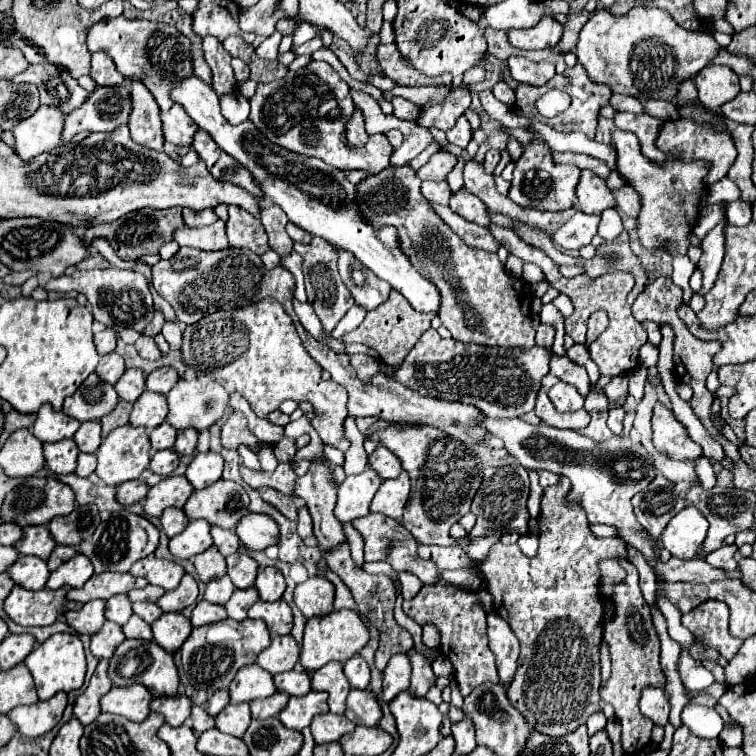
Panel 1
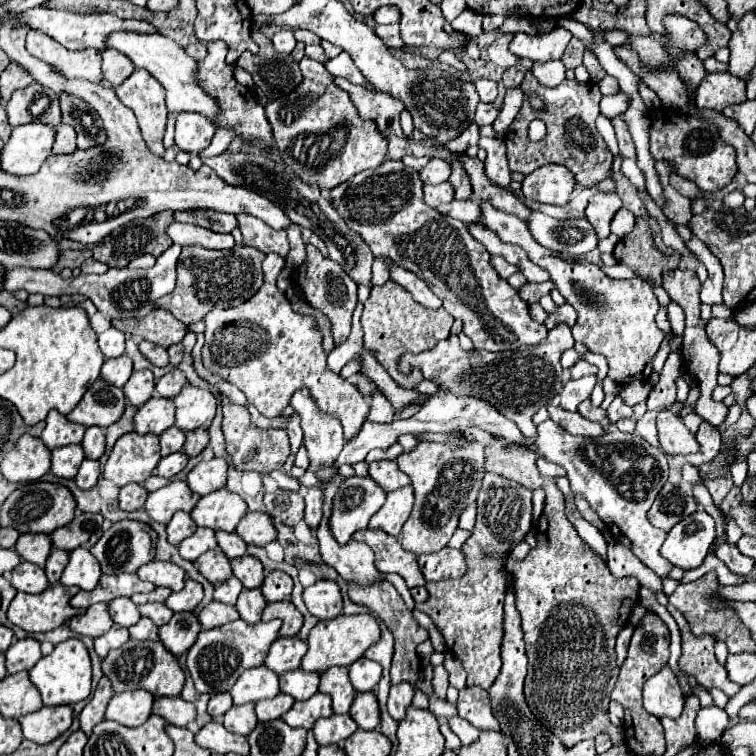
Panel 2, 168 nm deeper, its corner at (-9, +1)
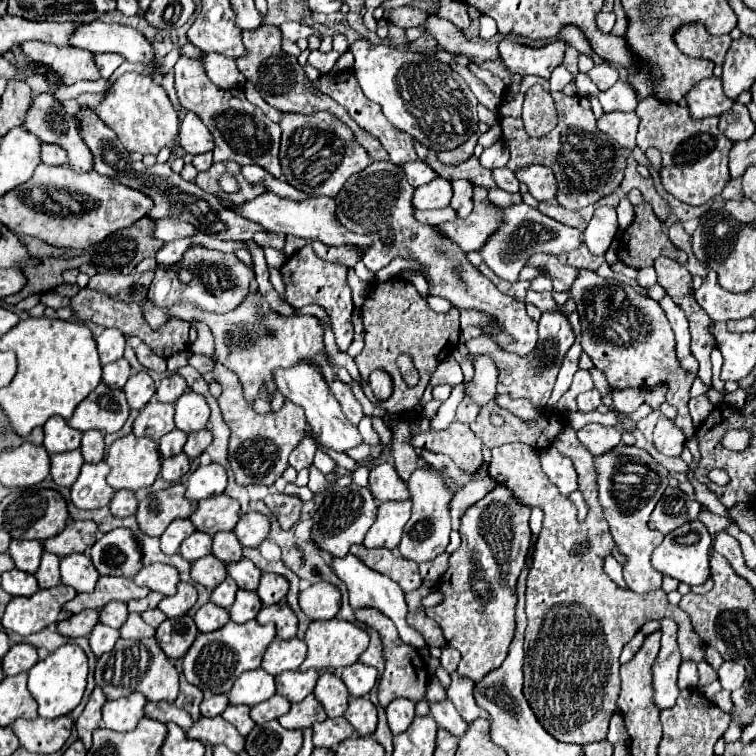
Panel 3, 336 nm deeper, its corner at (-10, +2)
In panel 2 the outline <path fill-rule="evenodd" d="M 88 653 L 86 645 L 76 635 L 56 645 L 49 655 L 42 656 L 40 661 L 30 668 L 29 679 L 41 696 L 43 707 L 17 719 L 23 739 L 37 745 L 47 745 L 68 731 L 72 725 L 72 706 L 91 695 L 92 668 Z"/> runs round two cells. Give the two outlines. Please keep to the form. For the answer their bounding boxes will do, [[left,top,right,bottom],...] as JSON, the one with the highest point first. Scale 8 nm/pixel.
[[29,635,92,706],[17,705,72,745]]

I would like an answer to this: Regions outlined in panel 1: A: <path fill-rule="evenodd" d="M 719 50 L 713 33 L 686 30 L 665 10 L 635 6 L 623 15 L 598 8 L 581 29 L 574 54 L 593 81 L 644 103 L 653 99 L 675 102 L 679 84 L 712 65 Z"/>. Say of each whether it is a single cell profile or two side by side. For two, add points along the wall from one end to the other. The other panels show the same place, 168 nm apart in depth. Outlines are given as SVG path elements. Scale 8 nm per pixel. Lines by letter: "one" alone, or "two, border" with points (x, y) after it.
A: one

